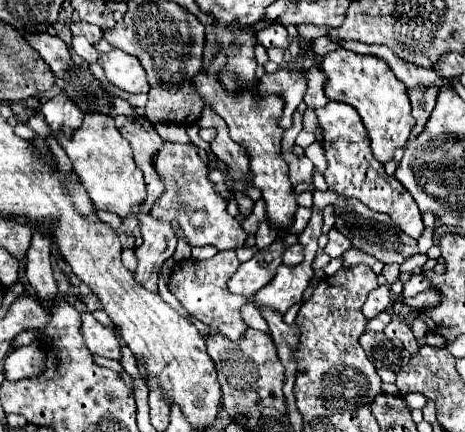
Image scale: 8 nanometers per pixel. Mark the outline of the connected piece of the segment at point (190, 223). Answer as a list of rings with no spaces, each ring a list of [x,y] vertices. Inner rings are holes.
[[[163,141],[159,155],[155,155],[155,171],[165,183],[163,195],[155,201],[151,215],[155,219],[167,219],[169,223],[177,223],[191,247],[213,245],[217,249],[237,249],[243,247],[247,233],[241,223],[227,213],[227,205],[221,193],[215,191],[215,183],[209,179],[209,167],[199,157],[197,147],[193,143],[171,143]]]

